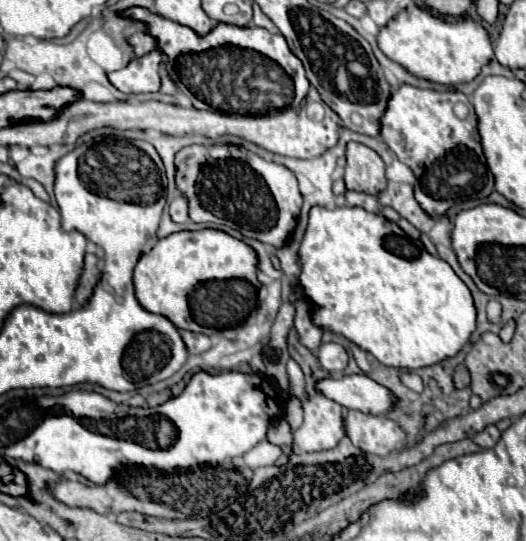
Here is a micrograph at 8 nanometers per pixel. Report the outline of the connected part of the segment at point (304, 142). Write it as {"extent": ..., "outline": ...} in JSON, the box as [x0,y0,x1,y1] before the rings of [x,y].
{"extent":[137,87,341,159],"outline":[[[311,87],[309,95],[305,101],[291,111],[285,113],[275,113],[275,115],[225,115],[217,111],[197,111],[197,109],[183,109],[175,111],[181,107],[157,103],[157,101],[147,101],[147,103],[137,103],[137,125],[159,125],[159,129],[167,135],[185,135],[185,133],[201,133],[205,137],[219,137],[219,135],[237,135],[243,137],[271,153],[295,157],[295,159],[313,159],[321,157],[327,149],[335,147],[339,141],[339,131],[341,131],[341,119],[337,113],[333,113],[319,97],[319,93]]]}

